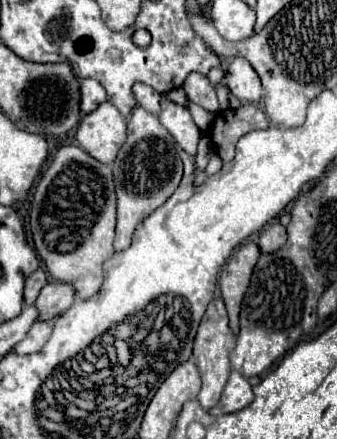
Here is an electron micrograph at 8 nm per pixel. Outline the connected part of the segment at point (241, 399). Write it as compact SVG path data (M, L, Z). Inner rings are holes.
M237 370L231 372L231 378L221 394L219 404L211 410L213 414L229 414L229 412L237 412L245 406L249 406L253 400L253 392L251 392L251 384L247 382L245 376L241 376Z

